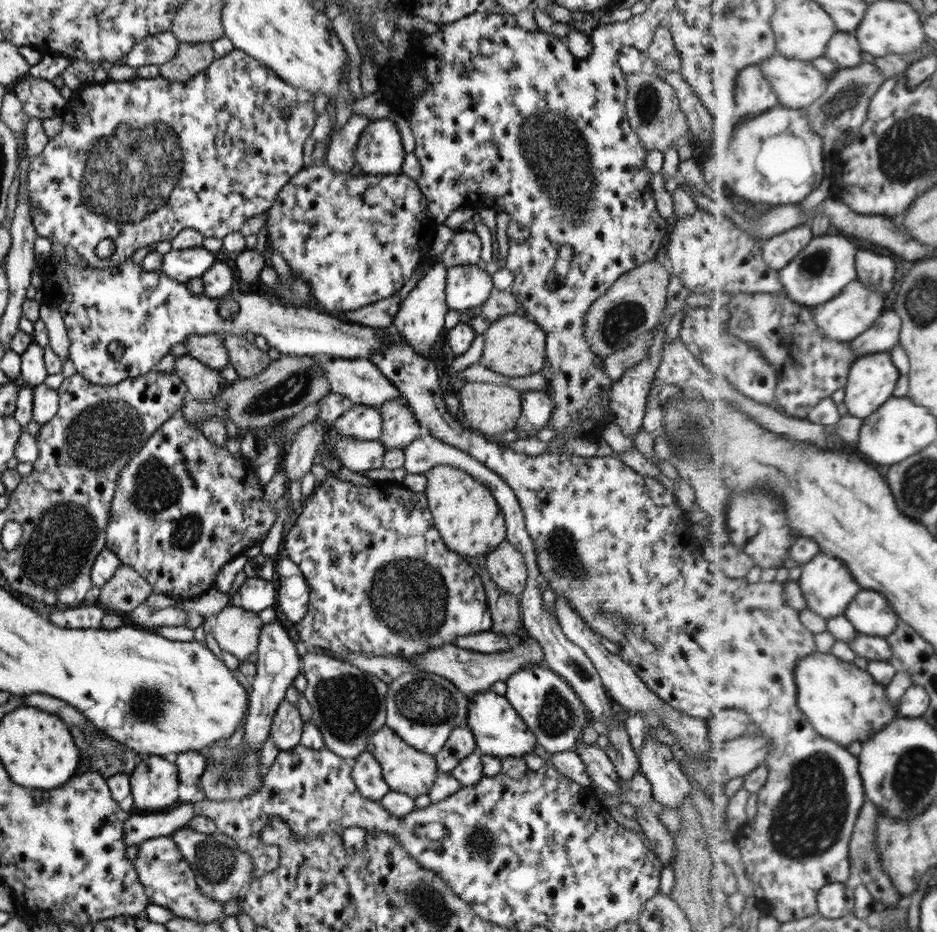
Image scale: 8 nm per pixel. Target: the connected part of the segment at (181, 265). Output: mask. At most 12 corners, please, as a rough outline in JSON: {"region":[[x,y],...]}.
{"region":[[203,247],[170,250],[161,271],[180,283],[216,262]]}

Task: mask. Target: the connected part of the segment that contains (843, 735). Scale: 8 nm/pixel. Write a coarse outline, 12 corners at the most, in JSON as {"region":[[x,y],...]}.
{"region":[[831,653],[801,661],[802,710],[844,747],[892,724],[888,686]]}

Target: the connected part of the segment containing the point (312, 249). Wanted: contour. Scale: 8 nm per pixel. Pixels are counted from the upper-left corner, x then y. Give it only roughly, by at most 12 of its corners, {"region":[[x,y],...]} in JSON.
{"region":[[305,166],[269,253],[337,319],[428,260],[414,179]]}

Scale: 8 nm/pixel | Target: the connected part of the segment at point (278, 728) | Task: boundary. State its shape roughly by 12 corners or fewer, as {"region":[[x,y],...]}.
{"region":[[285,698],[273,716],[270,738],[279,752],[300,745],[302,718]]}

